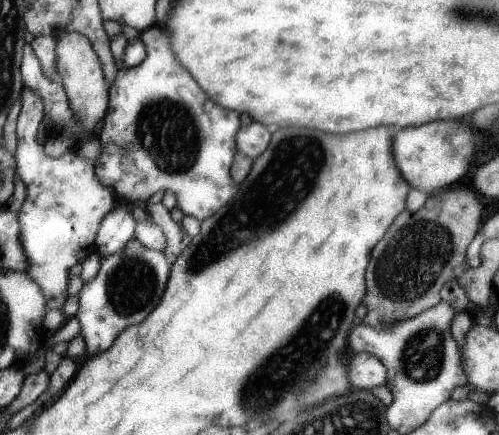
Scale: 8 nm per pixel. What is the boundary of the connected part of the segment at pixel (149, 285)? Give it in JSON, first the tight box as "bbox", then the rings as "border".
{"bbox":[75,238,172,356],"border":[[[135,238],[123,251],[100,258],[96,277],[85,282],[78,293],[80,306],[75,315],[81,321],[89,356],[109,351],[123,331],[142,323],[157,309],[170,282],[172,265],[165,252],[147,249]]]}

